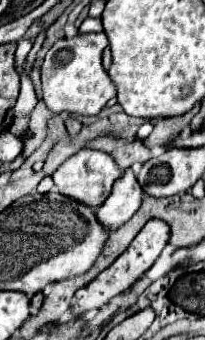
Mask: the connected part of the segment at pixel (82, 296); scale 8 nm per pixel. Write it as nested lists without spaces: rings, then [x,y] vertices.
[[[150,219],[142,231],[134,237],[134,241],[130,243],[130,247],[114,261],[114,265],[106,267],[90,285],[82,287],[78,293],[76,293],[76,303],[72,305],[72,313],[78,317],[90,309],[100,309],[102,305],[106,305],[112,297],[124,293],[136,279],[142,277],[142,273],[146,273],[154,261],[158,259],[158,255],[162,253],[162,249],[166,247],[166,243],[170,241],[170,225],[162,223],[162,219]]]

